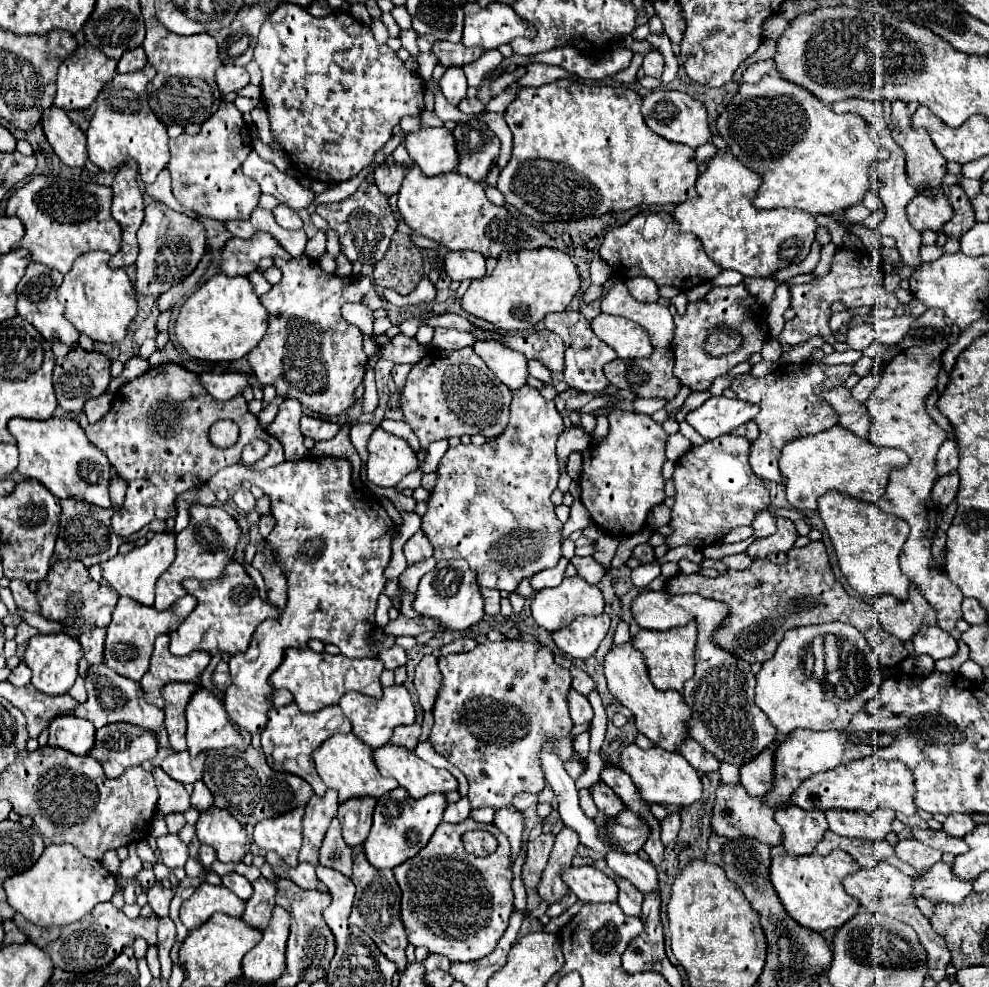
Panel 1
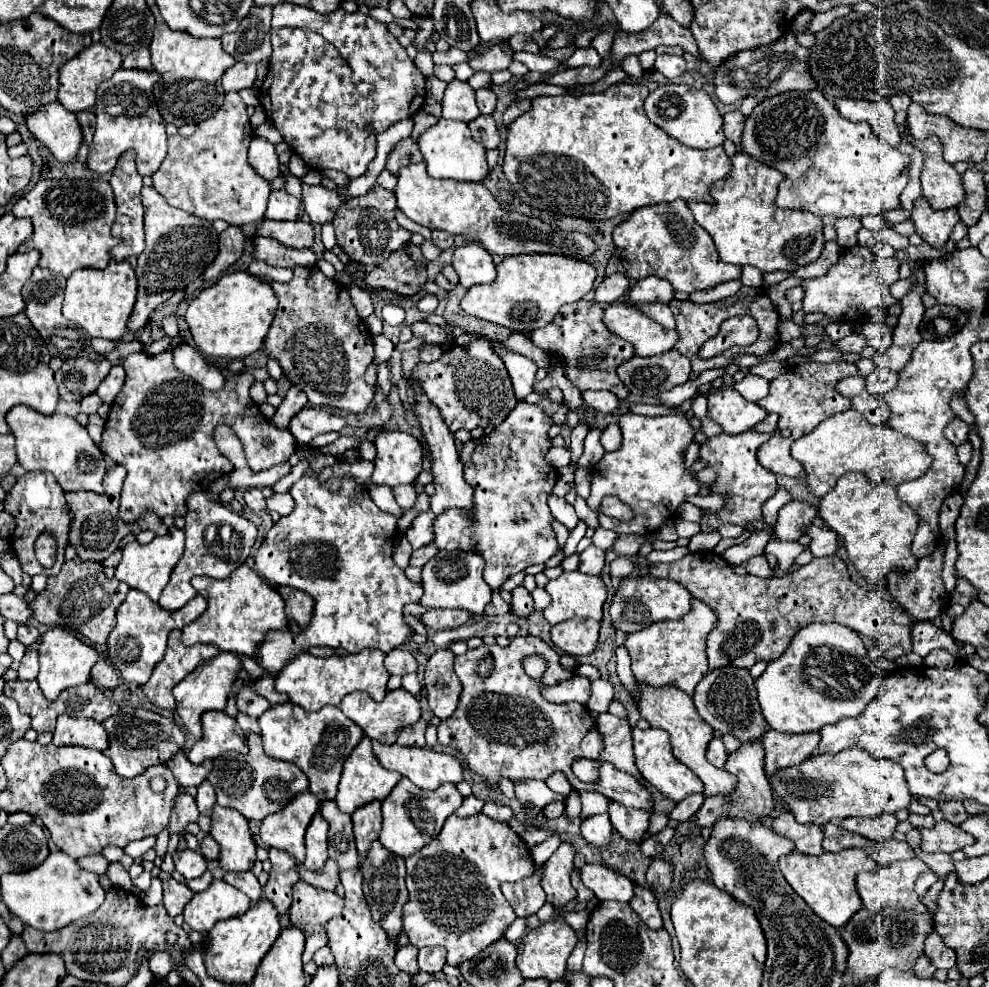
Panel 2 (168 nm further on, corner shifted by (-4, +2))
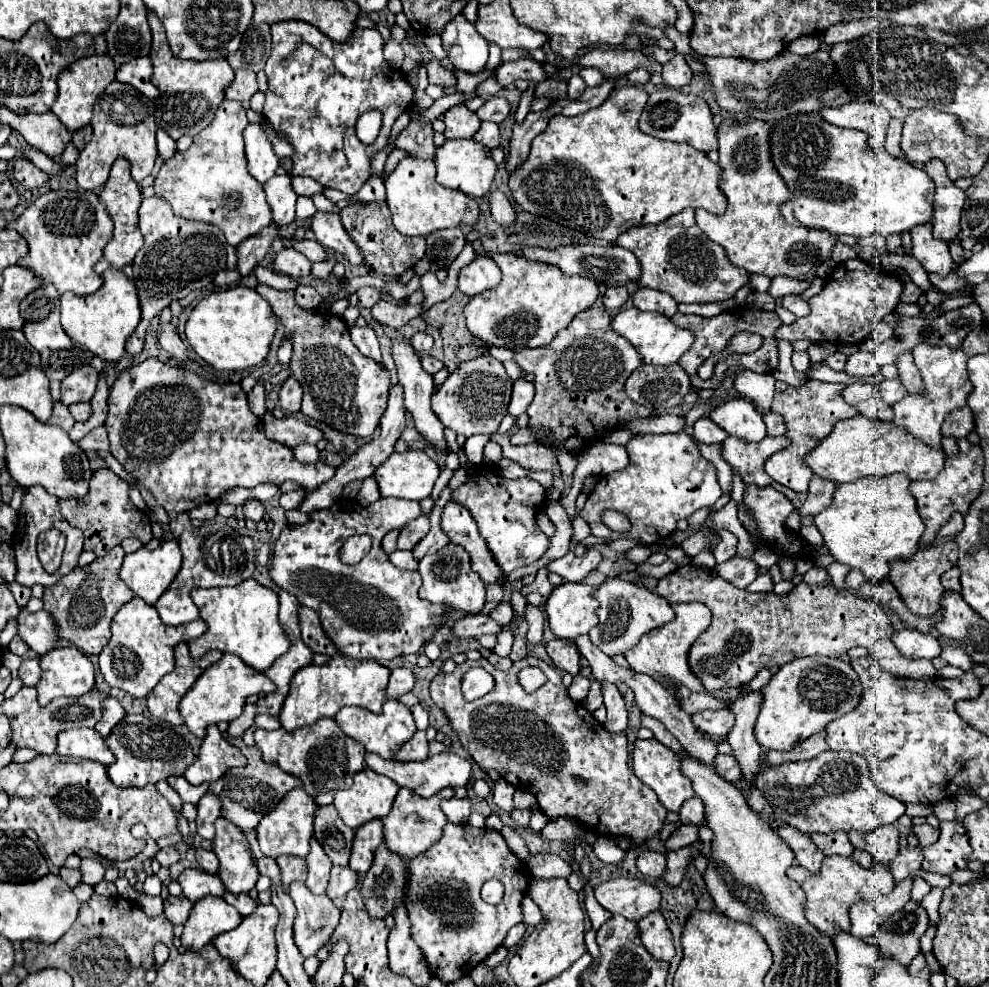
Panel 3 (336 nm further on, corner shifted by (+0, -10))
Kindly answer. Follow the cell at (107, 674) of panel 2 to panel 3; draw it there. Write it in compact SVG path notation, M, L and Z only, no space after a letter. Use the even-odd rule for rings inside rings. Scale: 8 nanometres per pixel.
M107 696L107 700L103 702L103 716L101 716L101 722L97 722L95 730L97 730L103 738L107 738L109 732L111 732L111 728L113 728L123 716L125 716L125 710L121 708L119 700L113 698L113 696Z

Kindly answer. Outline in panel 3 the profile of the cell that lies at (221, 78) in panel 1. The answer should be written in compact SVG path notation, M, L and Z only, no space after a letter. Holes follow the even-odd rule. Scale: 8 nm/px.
M237 70L233 82L225 90L225 98L227 100L237 100L237 102L247 102L255 92L257 92L255 72L251 72L251 70Z

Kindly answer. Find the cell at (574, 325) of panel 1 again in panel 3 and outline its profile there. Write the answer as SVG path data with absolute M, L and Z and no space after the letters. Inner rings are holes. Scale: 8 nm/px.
M589 308L585 312L579 312L567 328L559 330L551 344L539 348L523 348L515 352L515 362L521 366L521 370L535 376L535 398L527 410L527 414L531 416L529 426L537 432L539 438L553 438L569 452L599 442L607 432L615 428L617 422L629 422L633 418L643 418L651 414L649 408L631 402L623 392L623 382L637 366L641 366L641 356L623 336L617 336L613 332L609 322L611 316L607 310Z

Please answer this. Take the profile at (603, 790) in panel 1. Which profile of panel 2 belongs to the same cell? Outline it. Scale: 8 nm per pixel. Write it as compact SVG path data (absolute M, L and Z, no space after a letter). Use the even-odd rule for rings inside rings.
M609 804L609 818L613 828L629 842L639 844L643 842L647 830L649 830L649 818L647 812L635 812L631 808L623 808L621 804Z

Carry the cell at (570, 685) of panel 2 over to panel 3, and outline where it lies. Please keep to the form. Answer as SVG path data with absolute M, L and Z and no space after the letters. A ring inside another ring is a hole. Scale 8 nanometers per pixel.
M577 674L573 678L573 684L567 688L567 694L569 694L571 700L575 700L575 702L581 704L587 698L587 694L589 694L589 678Z

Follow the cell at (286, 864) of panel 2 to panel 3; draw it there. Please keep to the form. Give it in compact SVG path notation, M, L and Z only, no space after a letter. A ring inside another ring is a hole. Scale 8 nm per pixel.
M279 856L277 864L281 868L281 884L283 884L285 892L287 892L287 888L289 888L291 882L295 882L295 880L305 882L305 878L307 878L305 860L301 860L297 856Z

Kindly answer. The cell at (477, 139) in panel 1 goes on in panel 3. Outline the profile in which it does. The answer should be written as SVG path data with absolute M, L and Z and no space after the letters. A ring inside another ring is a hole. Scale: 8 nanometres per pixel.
M483 122L479 132L473 136L473 140L485 144L489 150L497 148L499 146L499 126L495 122Z

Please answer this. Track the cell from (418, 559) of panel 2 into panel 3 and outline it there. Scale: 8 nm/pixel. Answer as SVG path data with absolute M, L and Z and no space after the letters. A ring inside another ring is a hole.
M445 488L445 490L441 492L439 502L433 506L433 512L431 512L431 516L429 516L429 520L431 520L431 530L429 530L429 534L427 534L415 548L413 548L413 556L415 556L415 560L421 560L421 558L427 556L427 554L435 554L435 552L439 552L439 550L449 542L447 536L443 534L443 530L439 528L441 510L443 510L443 506L447 504L449 498L451 498L451 490Z

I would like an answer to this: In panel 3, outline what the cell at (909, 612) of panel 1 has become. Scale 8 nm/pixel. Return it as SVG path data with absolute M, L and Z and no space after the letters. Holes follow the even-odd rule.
M947 540L947 542L941 542L937 546L919 550L917 554L913 554L907 560L891 560L889 580L897 588L901 600L905 602L905 606L909 608L911 614L933 616L941 608L939 604L941 604L941 598L945 592L941 586L941 574L947 572L949 568L953 568L955 562L957 562L957 542Z

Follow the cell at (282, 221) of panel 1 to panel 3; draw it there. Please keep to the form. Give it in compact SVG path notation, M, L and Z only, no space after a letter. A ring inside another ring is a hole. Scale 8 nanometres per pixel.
M275 174L265 182L267 202L273 212L273 222L277 226L287 226L295 220L295 192L291 188L289 174Z

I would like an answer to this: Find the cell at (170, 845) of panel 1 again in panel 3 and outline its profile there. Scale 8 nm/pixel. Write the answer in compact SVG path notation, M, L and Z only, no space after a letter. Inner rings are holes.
M187 868L181 872L181 876L177 878L177 882L181 884L183 888L183 894L191 900L191 902L197 902L201 900L203 896L223 896L225 888L223 884L219 882L219 876L217 874L207 874L199 868Z

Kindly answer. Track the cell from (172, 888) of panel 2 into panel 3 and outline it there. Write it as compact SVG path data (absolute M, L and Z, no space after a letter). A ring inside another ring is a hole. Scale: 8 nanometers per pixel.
M169 896L165 900L165 916L173 922L173 924L185 924L189 918L189 912L193 908L193 902L187 900L185 896Z

